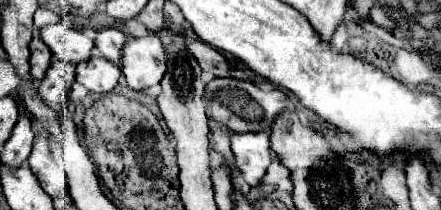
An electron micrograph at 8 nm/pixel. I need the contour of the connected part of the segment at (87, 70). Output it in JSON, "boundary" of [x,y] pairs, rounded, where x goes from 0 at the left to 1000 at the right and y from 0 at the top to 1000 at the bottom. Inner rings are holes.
{"boundary":[[[206,262],[202,290],[175,310],[175,386],[211,443],[247,443],[261,424],[274,329],[229,262]]]}

